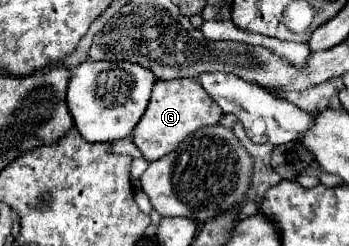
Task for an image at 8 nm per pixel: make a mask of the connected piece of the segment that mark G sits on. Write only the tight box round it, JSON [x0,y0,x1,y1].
[132,78,222,162]

